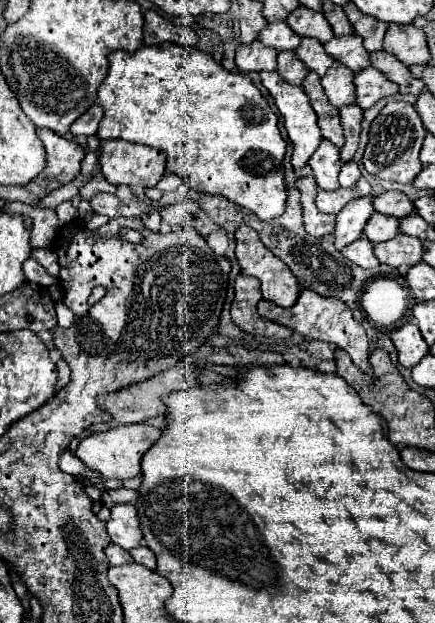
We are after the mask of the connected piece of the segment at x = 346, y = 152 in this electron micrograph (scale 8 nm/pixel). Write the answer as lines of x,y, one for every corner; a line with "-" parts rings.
356,103
352,105
344,105
338,109
340,117
342,117
342,127
344,127
344,135
346,135
346,143
340,149
340,159
342,161
350,161
352,155
358,149
358,141
360,141
360,123
364,117
364,111
358,109

